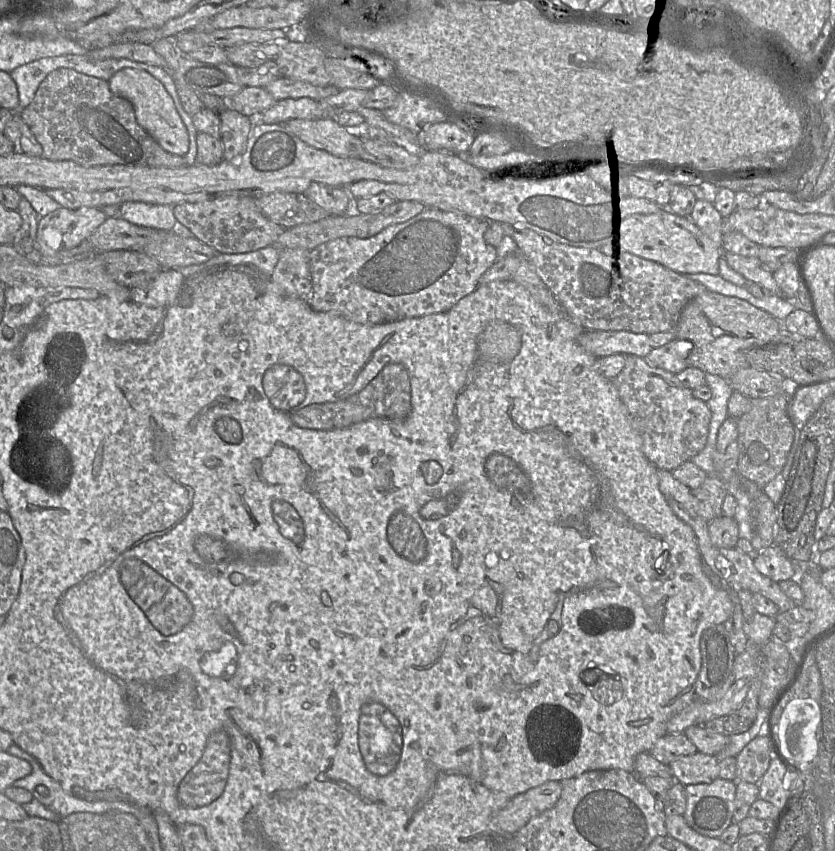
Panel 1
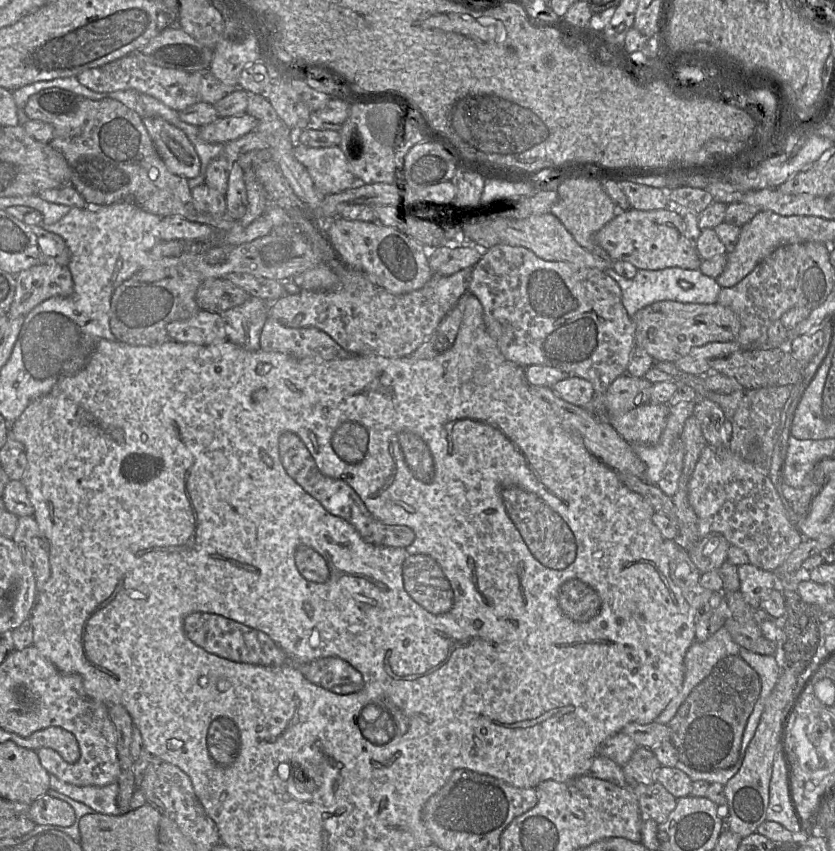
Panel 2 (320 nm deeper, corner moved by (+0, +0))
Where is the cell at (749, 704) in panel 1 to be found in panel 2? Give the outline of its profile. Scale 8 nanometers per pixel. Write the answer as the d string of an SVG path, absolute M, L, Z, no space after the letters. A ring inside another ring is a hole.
M739 655L721 659L668 723L678 760L698 772L714 773L732 767L739 758L743 733L760 693L760 677L746 661Z

